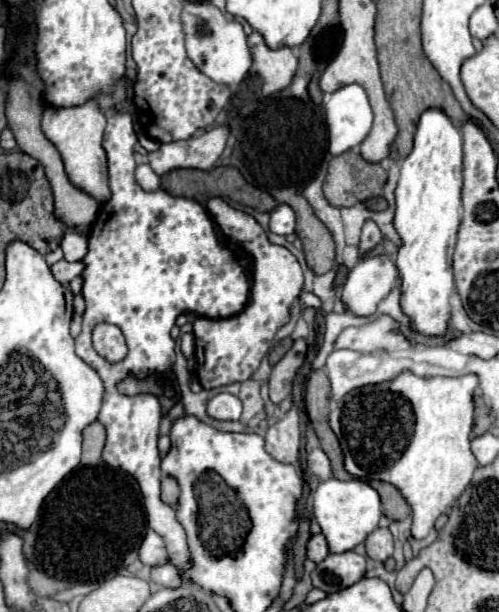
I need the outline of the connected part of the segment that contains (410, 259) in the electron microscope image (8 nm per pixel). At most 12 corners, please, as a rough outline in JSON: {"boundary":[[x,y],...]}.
{"boundary":[[419,116],[395,198],[401,306],[443,336],[463,138]]}

